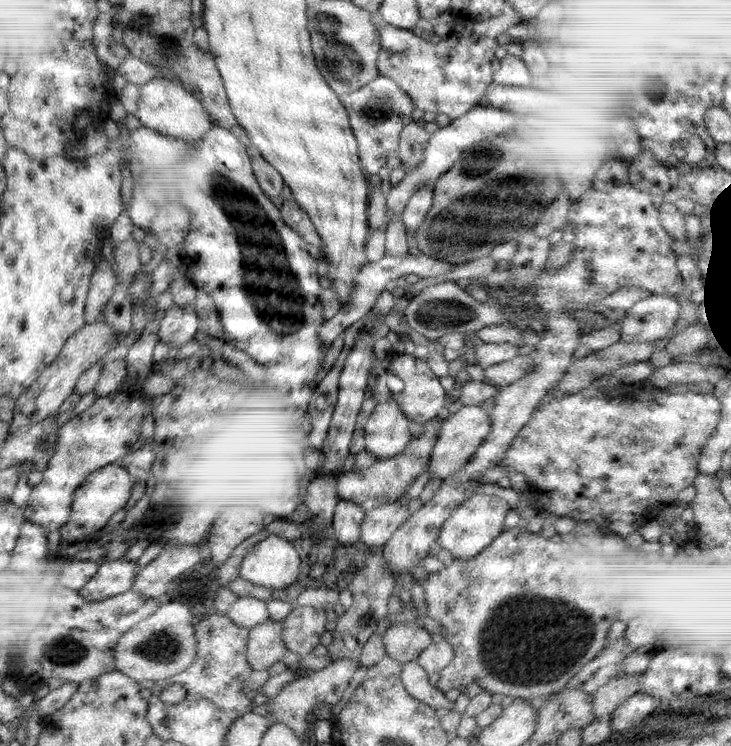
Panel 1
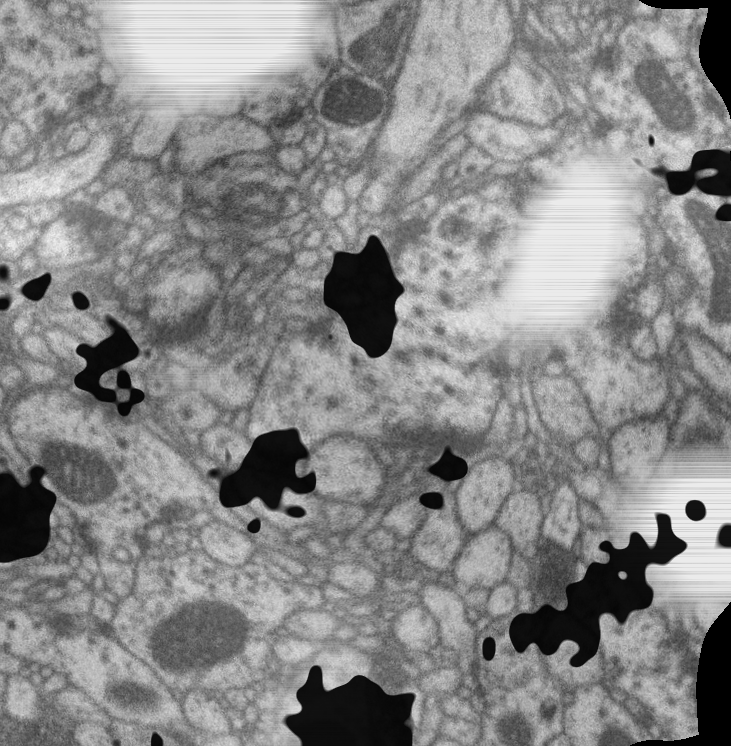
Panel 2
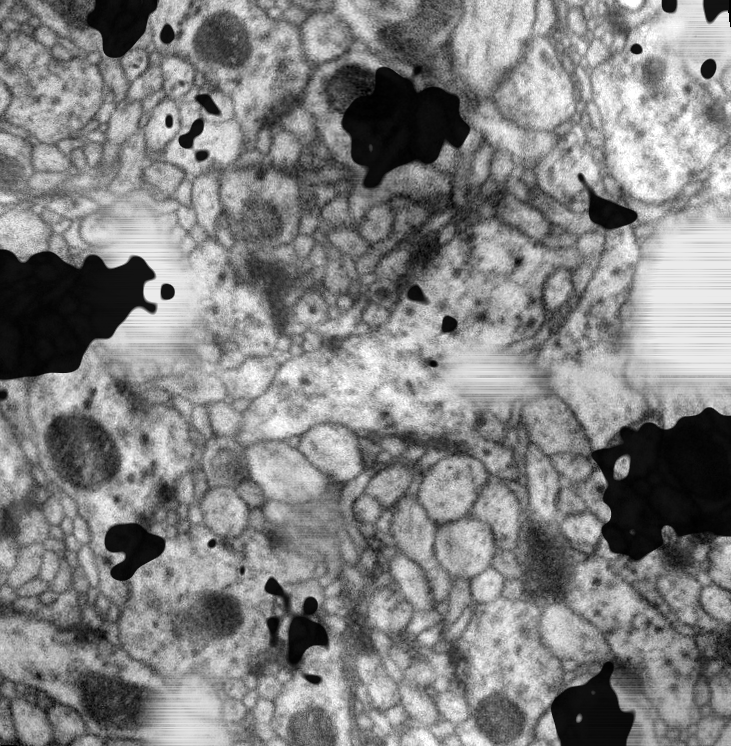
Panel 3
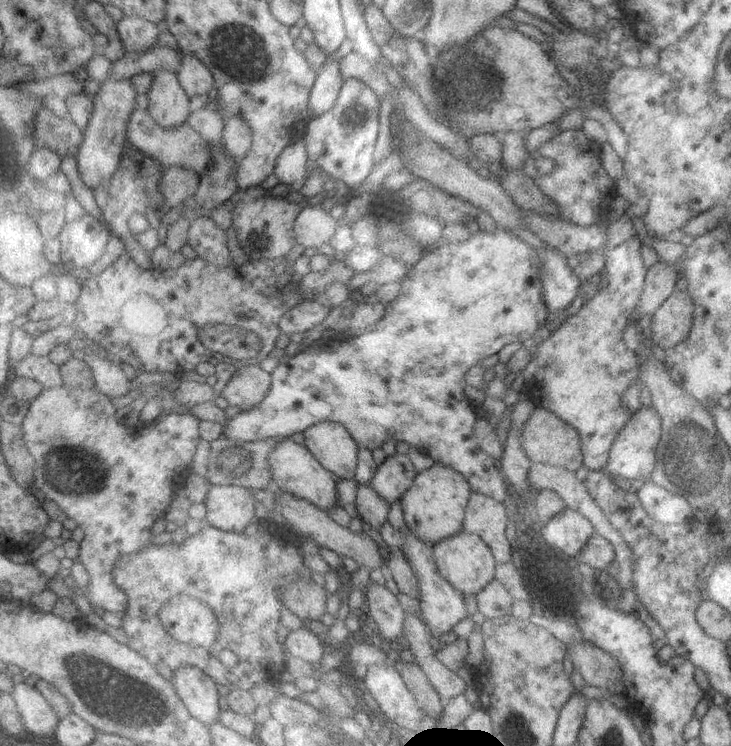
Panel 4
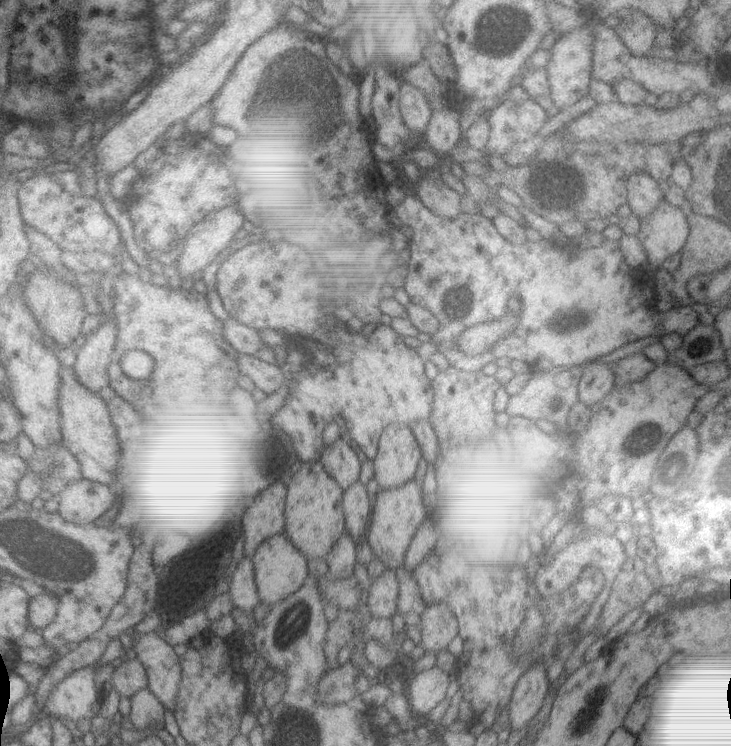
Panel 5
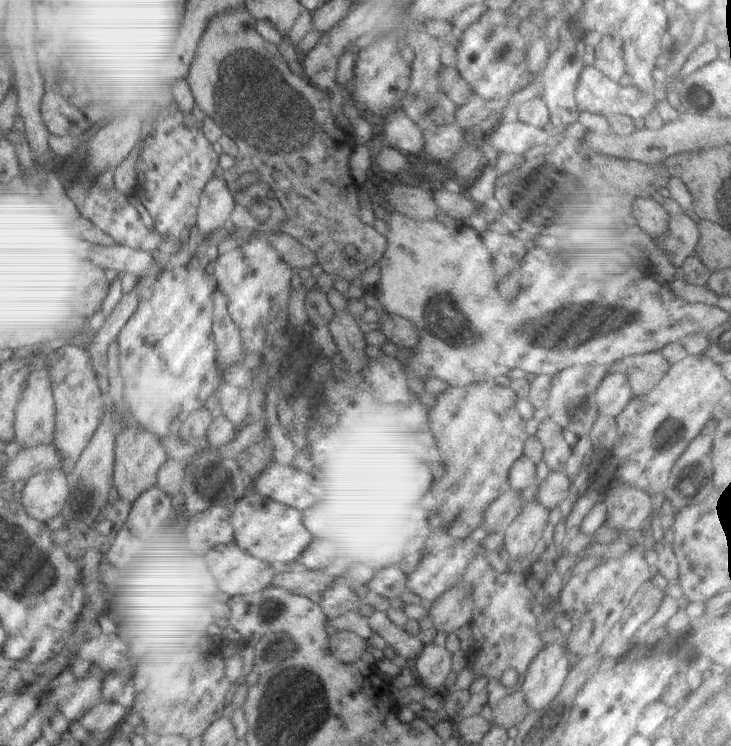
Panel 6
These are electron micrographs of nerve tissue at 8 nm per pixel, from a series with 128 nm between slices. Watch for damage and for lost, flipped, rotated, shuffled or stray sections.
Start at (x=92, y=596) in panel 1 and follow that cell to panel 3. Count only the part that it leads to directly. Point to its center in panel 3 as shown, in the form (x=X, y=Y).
(x=583, y=530)

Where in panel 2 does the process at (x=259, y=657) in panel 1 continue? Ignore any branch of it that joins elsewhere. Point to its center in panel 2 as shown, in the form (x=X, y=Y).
(x=458, y=633)

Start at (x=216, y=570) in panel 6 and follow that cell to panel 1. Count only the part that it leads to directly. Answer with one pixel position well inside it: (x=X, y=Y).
(x=270, y=564)

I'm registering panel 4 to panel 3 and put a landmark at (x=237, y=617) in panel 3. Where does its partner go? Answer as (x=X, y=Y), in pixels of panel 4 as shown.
(x=246, y=625)

